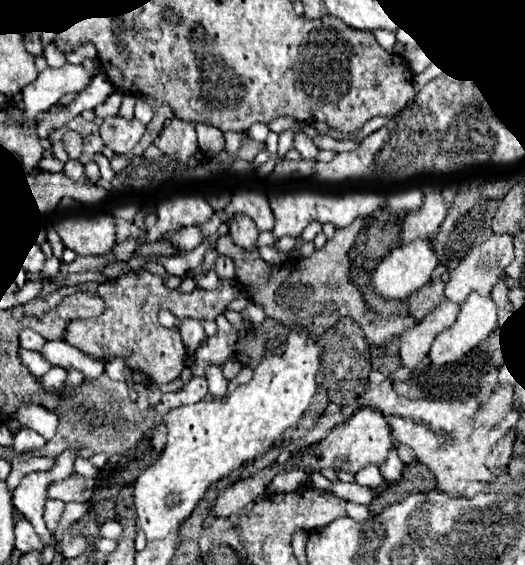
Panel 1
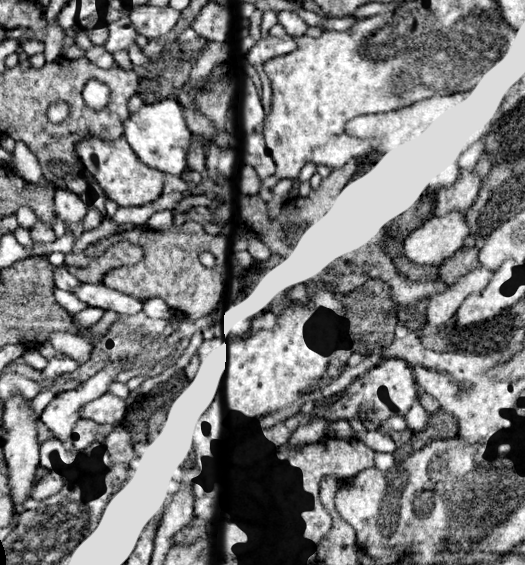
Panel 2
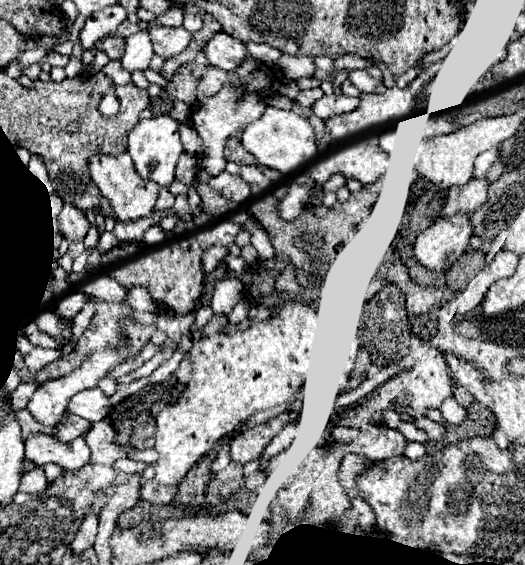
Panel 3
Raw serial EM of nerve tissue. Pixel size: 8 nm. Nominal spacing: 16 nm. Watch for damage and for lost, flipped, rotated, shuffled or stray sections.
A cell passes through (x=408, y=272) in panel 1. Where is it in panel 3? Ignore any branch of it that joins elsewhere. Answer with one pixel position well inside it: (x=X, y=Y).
(x=440, y=248)

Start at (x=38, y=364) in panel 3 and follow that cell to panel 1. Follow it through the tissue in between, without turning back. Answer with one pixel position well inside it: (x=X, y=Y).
(x=24, y=440)

